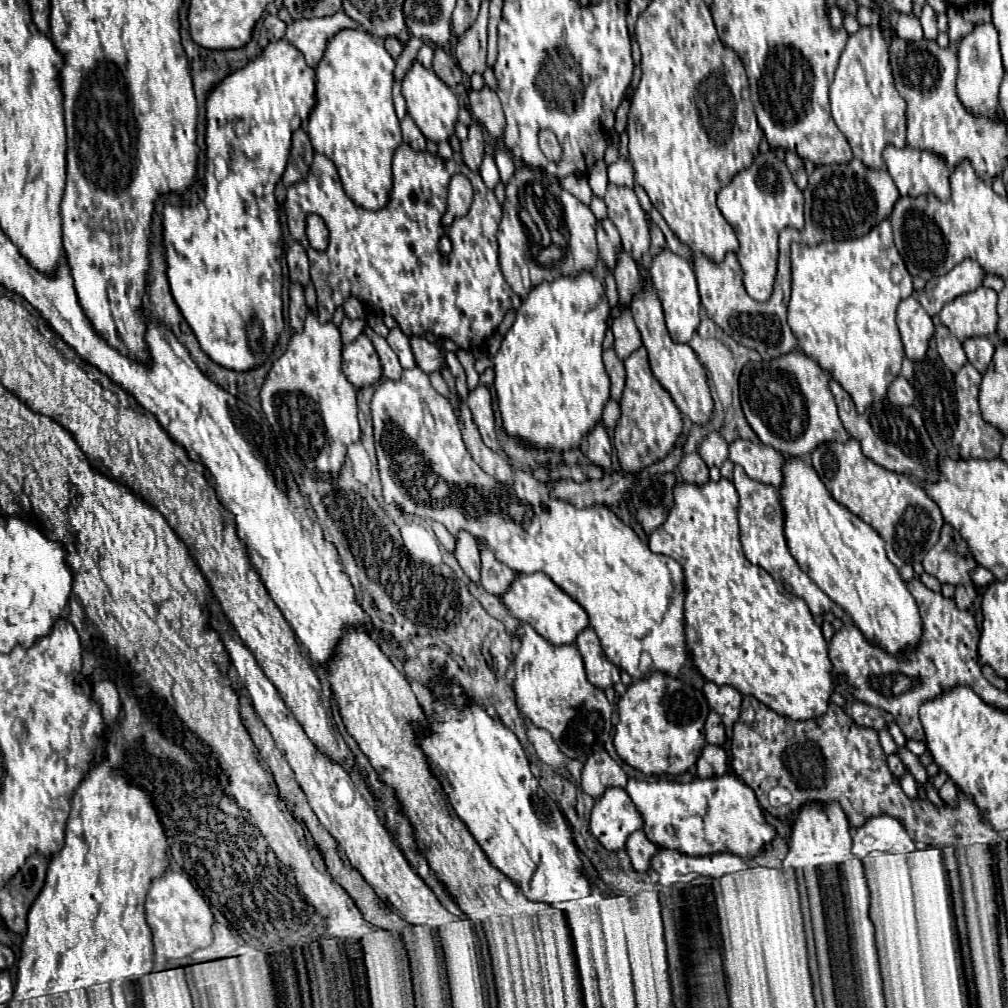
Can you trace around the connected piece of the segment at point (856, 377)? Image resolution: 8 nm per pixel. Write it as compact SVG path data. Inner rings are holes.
M884 219L880 225L876 225L868 235L860 237L860 239L848 239L848 241L834 241L834 243L820 243L820 245L814 245L814 247L808 247L808 245L802 245L802 243L794 243L792 245L792 299L790 299L790 305L788 305L788 323L790 323L790 329L802 349L804 355L808 355L810 359L814 359L832 379L836 379L852 397L858 413L864 413L874 401L882 401L886 397L886 391L888 391L888 385L900 375L900 367L902 367L902 359L904 359L904 347L902 347L902 339L900 339L900 333L898 333L898 327L896 327L896 307L902 299L910 297L912 295L912 277L904 265L904 259L902 255L898 253L896 245L894 245L894 237L892 237L892 225L890 225L890 219ZM892 271L900 271L900 281L894 281L892 279Z

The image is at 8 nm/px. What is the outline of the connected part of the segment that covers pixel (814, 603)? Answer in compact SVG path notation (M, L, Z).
M740 465L734 467L732 481L740 495L740 507L738 507L740 539L742 539L744 555L748 557L748 561L766 569L776 581L780 579L788 591L802 597L812 615L822 615L822 613L832 611L836 617L842 617L844 611L798 567L796 559L788 551L786 537L784 537L784 511L782 511L782 503L780 503L780 491L774 485L764 485L760 481L750 479Z

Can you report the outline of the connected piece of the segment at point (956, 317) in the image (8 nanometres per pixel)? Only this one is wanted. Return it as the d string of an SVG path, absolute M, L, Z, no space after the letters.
M978 287L944 305L938 317L960 341L968 337L996 337L996 301L994 289Z

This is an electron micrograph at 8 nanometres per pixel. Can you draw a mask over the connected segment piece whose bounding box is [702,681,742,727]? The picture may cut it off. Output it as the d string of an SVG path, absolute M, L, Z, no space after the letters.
M704 681L702 691L708 699L708 705L724 717L726 727L730 727L730 725L734 725L734 721L738 721L740 705L742 705L742 693L738 689L734 689L730 685L718 687L712 681Z

